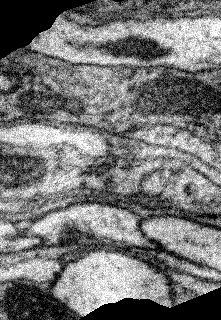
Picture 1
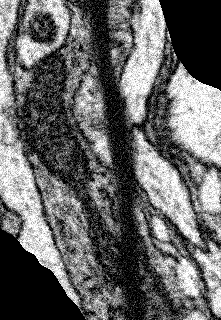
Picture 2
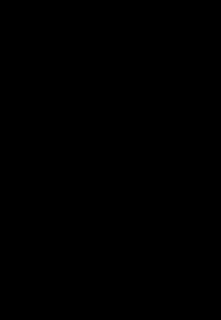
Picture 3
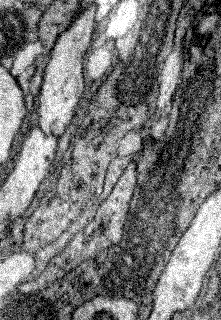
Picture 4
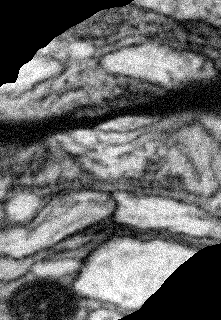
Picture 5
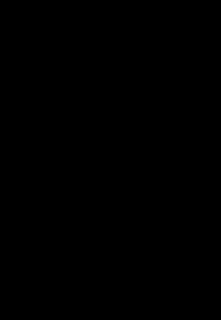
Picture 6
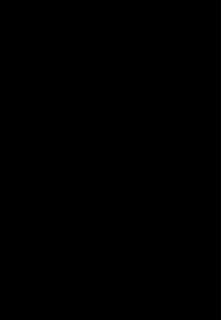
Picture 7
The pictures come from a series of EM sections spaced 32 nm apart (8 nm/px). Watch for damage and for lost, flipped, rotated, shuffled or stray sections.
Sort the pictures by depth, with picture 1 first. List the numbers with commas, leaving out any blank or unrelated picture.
1, 2, 4, 5

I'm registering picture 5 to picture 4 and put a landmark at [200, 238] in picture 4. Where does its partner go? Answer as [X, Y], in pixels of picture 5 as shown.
[147, 64]

